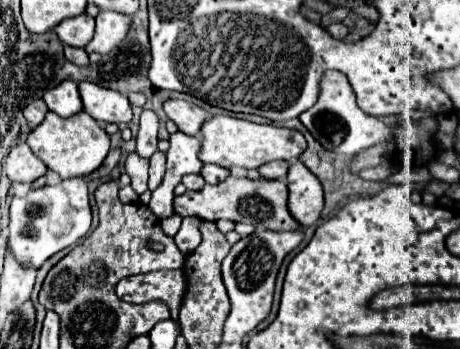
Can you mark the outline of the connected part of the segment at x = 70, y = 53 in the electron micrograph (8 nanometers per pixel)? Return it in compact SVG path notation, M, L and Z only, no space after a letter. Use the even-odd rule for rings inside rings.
M65 46L65 58L73 64L79 64L79 66L87 66L89 64L89 58L87 58L87 52L83 48L73 48L73 46Z

